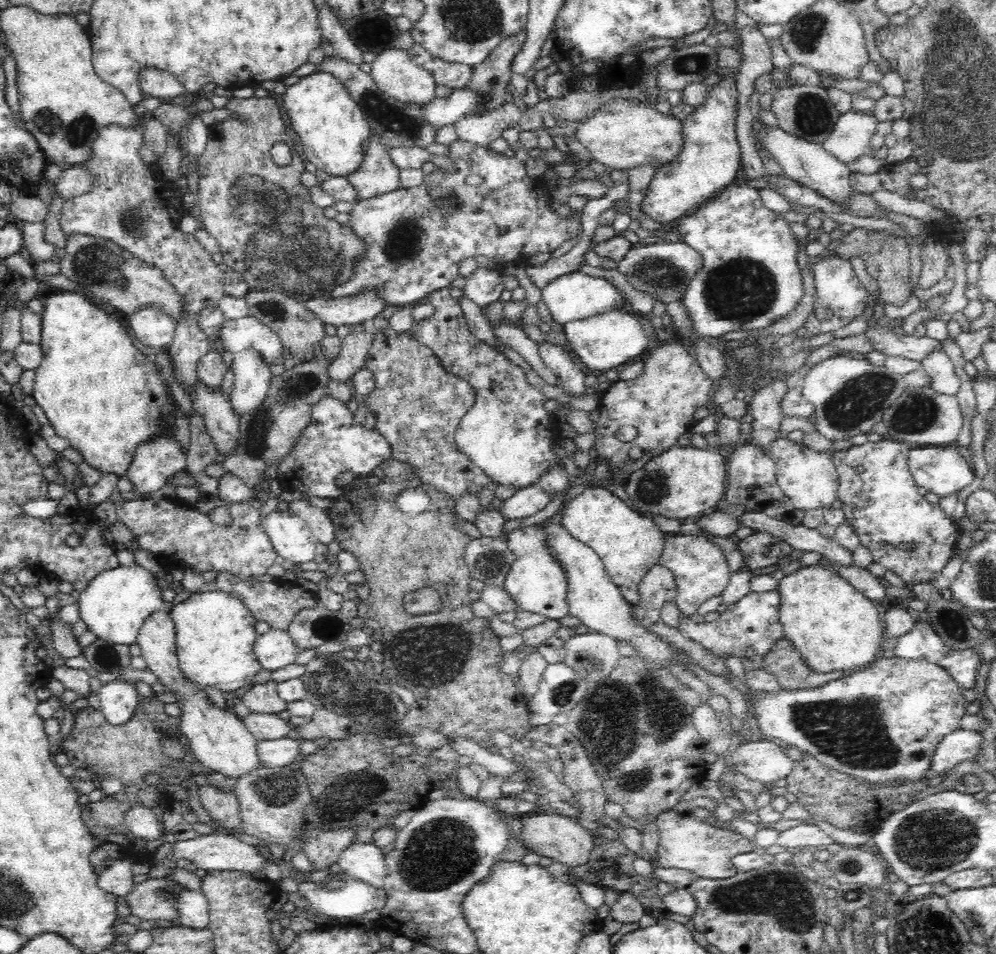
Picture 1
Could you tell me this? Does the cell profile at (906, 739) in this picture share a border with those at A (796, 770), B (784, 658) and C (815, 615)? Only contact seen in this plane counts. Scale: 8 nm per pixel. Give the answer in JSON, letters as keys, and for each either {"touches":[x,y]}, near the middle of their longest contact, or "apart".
{"A":{"touches":[855,776]},"B":{"touches":[811,688]},"C":{"touches":[865,668]}}

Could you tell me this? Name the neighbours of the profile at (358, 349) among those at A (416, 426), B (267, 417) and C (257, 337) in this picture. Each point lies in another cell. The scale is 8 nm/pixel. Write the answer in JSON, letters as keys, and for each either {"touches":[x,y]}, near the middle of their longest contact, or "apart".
{"A":{"touches":[368,350]},"B":{"touches":[329,367]},"C":"apart"}

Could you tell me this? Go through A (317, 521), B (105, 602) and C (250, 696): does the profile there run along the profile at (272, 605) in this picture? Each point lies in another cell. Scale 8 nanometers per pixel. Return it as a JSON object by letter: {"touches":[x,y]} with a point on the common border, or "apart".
{"A":"apart","B":"apart","C":"apart"}

